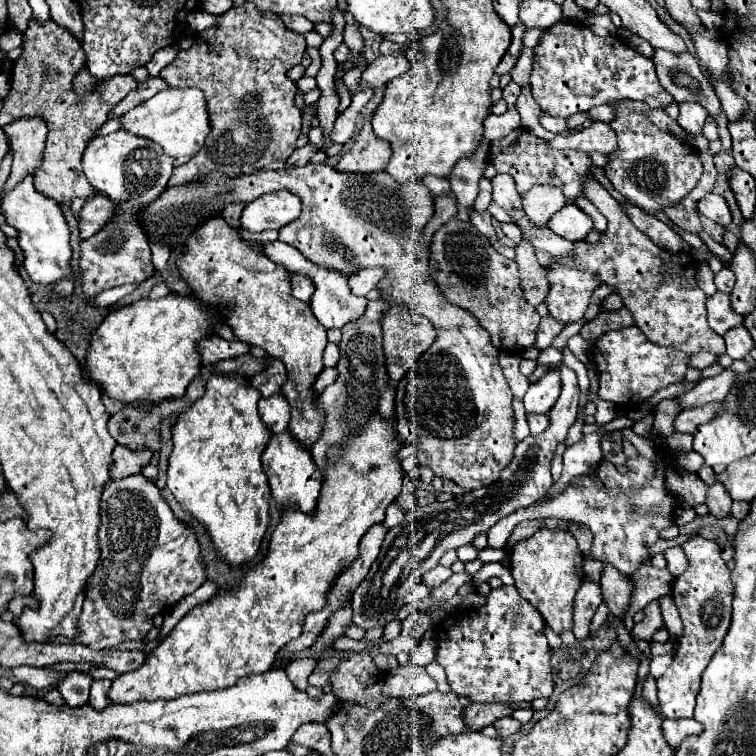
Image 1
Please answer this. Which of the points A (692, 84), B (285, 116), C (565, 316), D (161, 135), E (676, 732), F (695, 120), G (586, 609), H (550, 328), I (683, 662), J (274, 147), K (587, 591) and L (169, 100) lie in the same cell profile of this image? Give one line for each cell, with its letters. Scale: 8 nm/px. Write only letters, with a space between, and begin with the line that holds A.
A
B J
C
D L
E
F
G K
H
I

